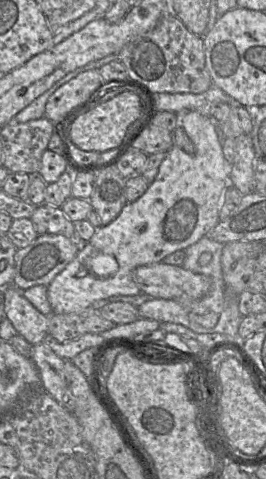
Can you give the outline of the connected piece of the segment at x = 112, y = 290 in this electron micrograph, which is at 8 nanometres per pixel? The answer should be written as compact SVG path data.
M179 111L176 116L178 127L183 128L192 140L195 153L190 155L173 146L167 152L156 178L149 184L146 192L137 200L128 202L113 221L97 228L93 236L81 244L75 258L47 286L47 298L53 314L81 313L107 303L115 296L141 294L133 278L135 268L161 262L171 253L184 250L207 235L219 222L222 192L232 184L229 178L231 164L223 155L218 123L216 125L208 116L197 111Z

